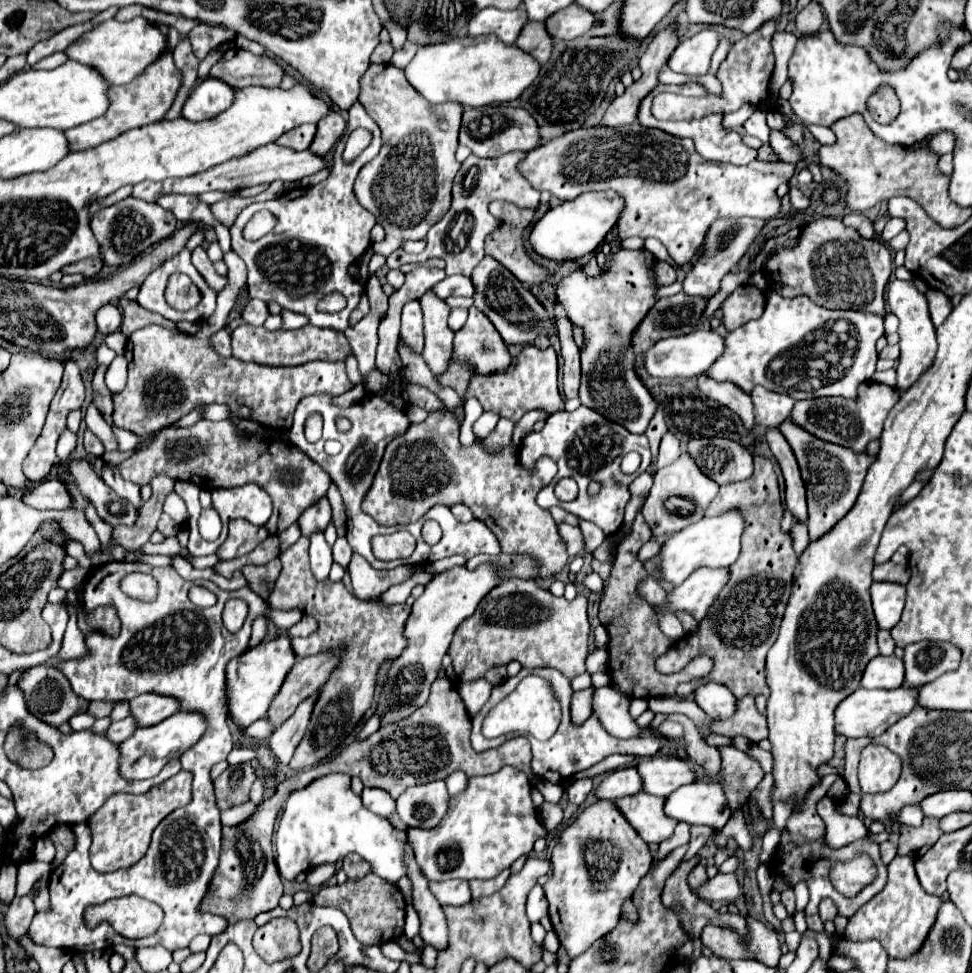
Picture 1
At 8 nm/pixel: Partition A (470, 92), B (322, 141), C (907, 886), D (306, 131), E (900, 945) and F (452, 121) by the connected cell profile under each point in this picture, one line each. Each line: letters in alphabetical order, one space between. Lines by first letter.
A
B
C E
D
F

